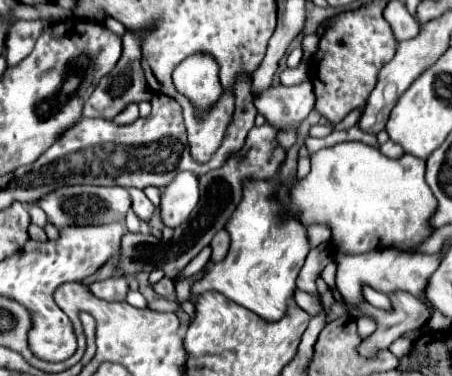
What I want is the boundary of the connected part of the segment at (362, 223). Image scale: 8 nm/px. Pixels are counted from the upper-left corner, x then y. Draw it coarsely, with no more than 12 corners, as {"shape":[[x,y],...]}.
{"shape":[[364,142],[310,156],[280,218],[330,248],[412,252],[434,228],[424,160]]}

